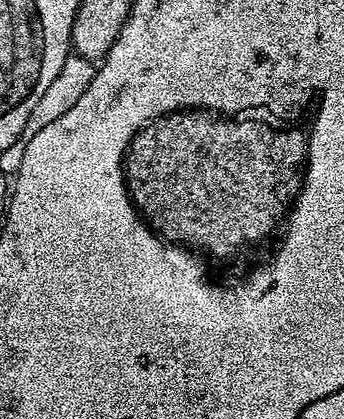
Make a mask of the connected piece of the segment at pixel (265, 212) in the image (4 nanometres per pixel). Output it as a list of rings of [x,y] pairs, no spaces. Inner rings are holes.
[[[206,110],[168,112],[167,115],[160,116],[151,124],[146,124],[131,140],[131,145],[127,147],[127,159],[125,161],[127,193],[131,196],[131,203],[139,209],[143,219],[164,240],[182,244],[192,250],[202,250],[208,257],[210,257],[209,255],[235,256],[246,244],[261,243],[274,230],[275,223],[279,219],[282,221],[292,211],[295,199],[299,197],[299,191],[303,188],[303,178],[307,171],[308,133],[304,129],[302,132],[299,128],[279,128],[274,132],[269,125],[262,124],[259,120],[247,119],[251,118],[232,118],[227,114]]]

